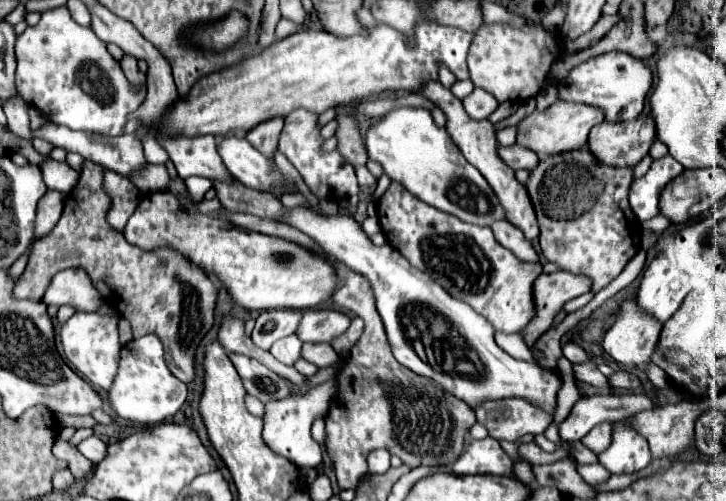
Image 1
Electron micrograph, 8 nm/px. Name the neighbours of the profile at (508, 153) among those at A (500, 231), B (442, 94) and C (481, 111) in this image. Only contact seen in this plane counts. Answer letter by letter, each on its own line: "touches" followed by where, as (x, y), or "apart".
A: apart
B: touches (503, 160)
C: apart

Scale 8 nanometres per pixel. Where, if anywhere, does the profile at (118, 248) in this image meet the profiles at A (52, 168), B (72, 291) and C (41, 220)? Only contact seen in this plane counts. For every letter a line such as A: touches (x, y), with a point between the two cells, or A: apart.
A: touches (74, 185)
B: touches (86, 272)
C: touches (57, 222)

